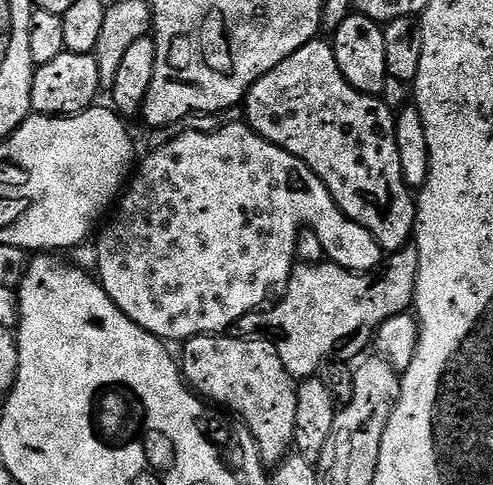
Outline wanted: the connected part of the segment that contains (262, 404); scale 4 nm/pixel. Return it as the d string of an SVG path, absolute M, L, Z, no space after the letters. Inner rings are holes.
M213 334L183 341L182 348L182 375L188 387L205 401L221 404L244 419L243 427L254 434L265 466L282 463L296 443L298 384L282 366L275 344L265 339L245 340L235 334Z

